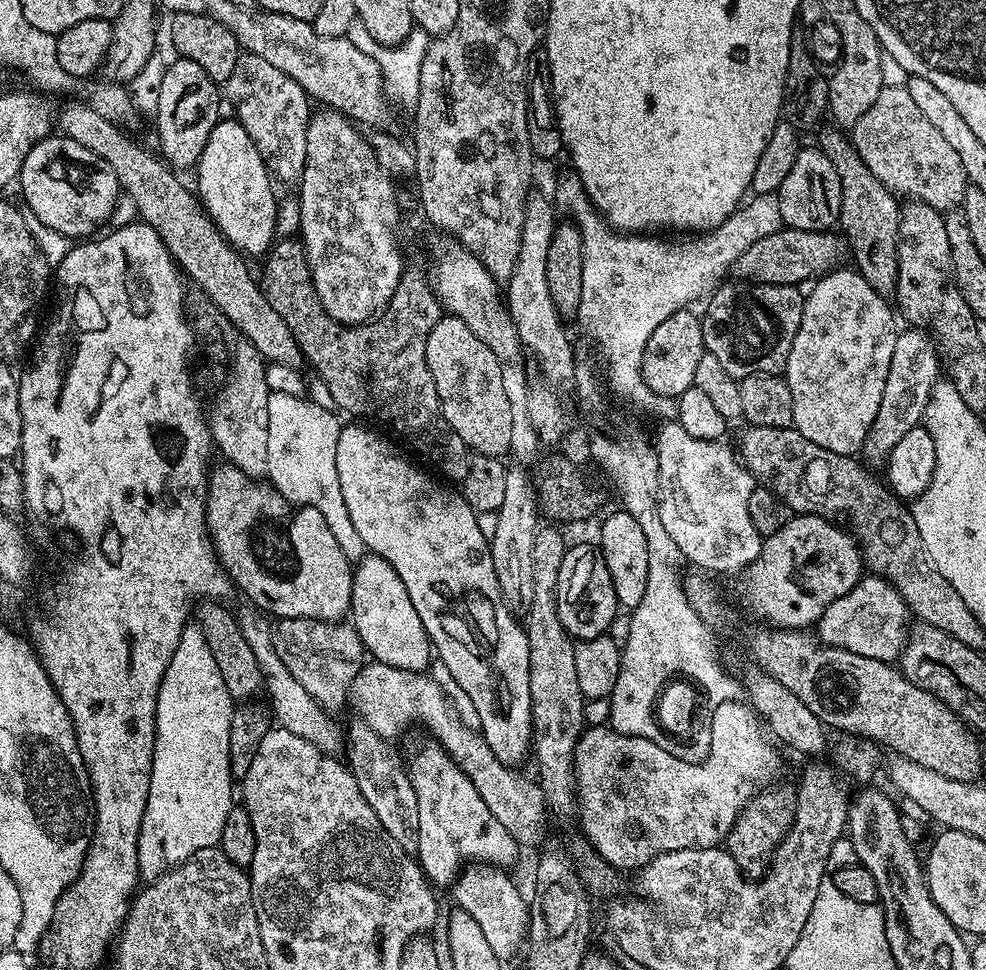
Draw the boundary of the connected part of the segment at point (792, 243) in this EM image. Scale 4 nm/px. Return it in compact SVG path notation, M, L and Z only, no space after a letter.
M782 226L774 234L766 234L766 238L758 238L754 246L749 246L736 259L734 272L739 279L754 284L798 286L803 280L815 281L833 271L841 263L839 260L843 252L845 255L845 241L835 231L811 232Z

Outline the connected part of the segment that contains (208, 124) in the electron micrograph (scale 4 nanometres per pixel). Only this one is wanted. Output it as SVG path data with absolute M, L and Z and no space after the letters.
M176 58L169 63L168 69L164 71L162 86L158 90L158 106L154 119L156 136L160 139L159 151L173 169L191 169L199 163L202 150L217 120L222 116L220 100L222 104L221 89L209 78L206 70L198 66L198 62Z

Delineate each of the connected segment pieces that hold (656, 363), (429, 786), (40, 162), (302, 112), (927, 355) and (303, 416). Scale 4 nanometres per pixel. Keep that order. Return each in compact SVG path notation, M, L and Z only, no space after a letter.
M692 310L675 312L666 318L666 322L658 322L658 330L650 334L642 354L640 376L646 386L654 390L654 394L675 398L693 387L694 370L698 368L705 351L700 316L692 313Z
M435 742L427 743L406 760L408 777L418 798L419 846L416 852L424 875L437 889L447 889L473 862L511 869L511 864L522 852L521 845L509 834L506 826L490 814L490 806L486 806L482 794L474 790L474 782L466 778L448 753Z
M49 134L43 140L39 140L26 154L18 185L24 191L24 200L28 203L27 211L38 218L50 230L54 230L60 238L88 238L97 231L96 227L104 219L113 215L116 201L120 192L114 170L98 154L94 154L86 146L74 142L63 134Z
M244 52L237 55L234 74L230 74L226 85L226 100L236 107L235 119L250 134L254 146L264 159L264 165L277 181L295 185L304 173L306 162L306 126L310 115L310 98L282 70L270 66L266 58Z
M912 326L909 332L901 331L894 342L894 355L890 358L890 374L886 374L886 386L882 389L882 402L878 406L878 415L866 434L862 449L865 465L887 465L894 446L900 444L910 430L914 430L923 421L924 411L932 396L932 387L942 376L942 360L933 337L927 331Z
M268 393L266 476L272 487L291 504L320 511L326 518L326 526L330 526L330 534L334 534L338 546L342 546L342 554L346 554L349 562L355 562L365 556L366 549L354 522L350 522L346 501L342 499L342 486L338 486L336 455L342 420L331 407L323 408L304 399L303 395Z

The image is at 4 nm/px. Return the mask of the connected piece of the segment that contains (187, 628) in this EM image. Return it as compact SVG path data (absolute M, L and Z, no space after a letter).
M195 622L184 625L182 638L178 638L178 650L166 666L166 674L158 690L156 703L156 741L150 774L150 792L146 810L142 814L142 826L138 834L138 866L141 881L151 882L186 862L198 850L219 845L222 826L226 826L226 814L234 807L232 785L234 779L230 760L230 724L234 701L218 674L214 654L202 638L202 630Z

